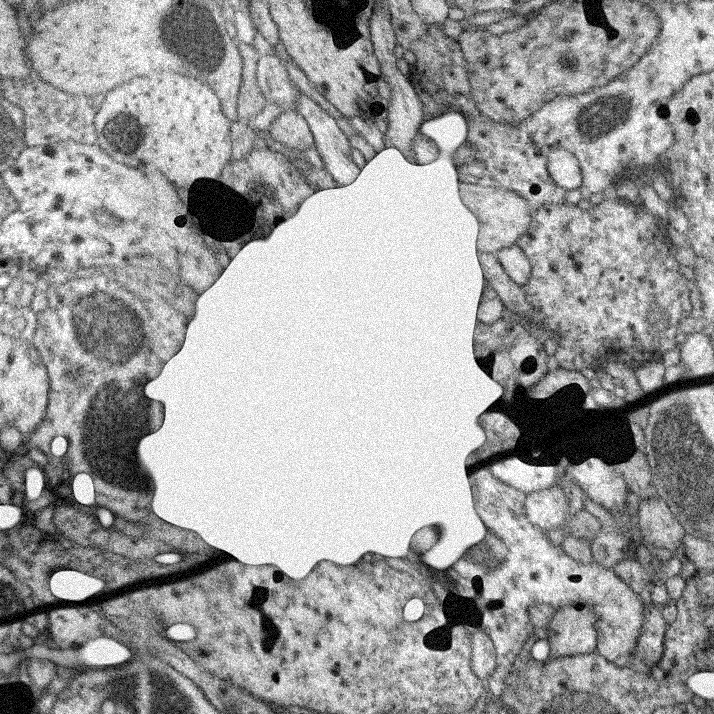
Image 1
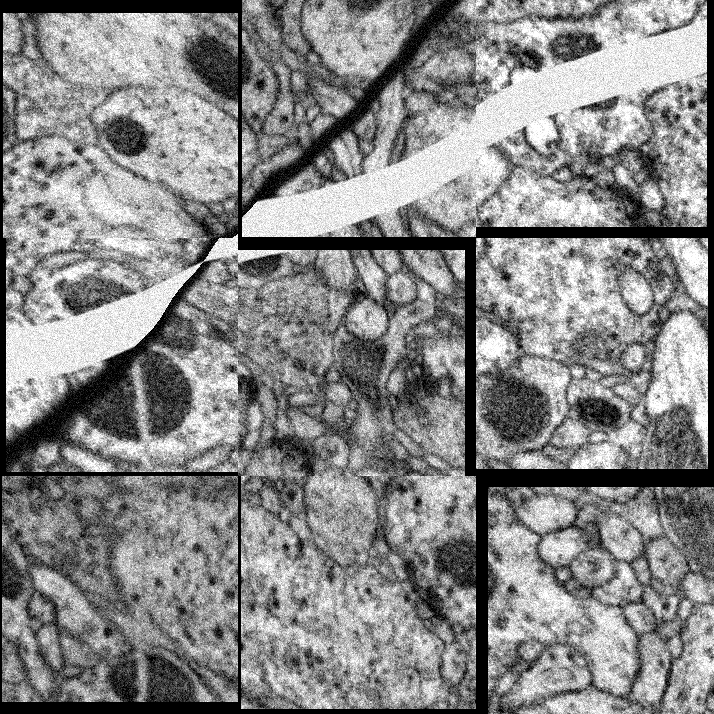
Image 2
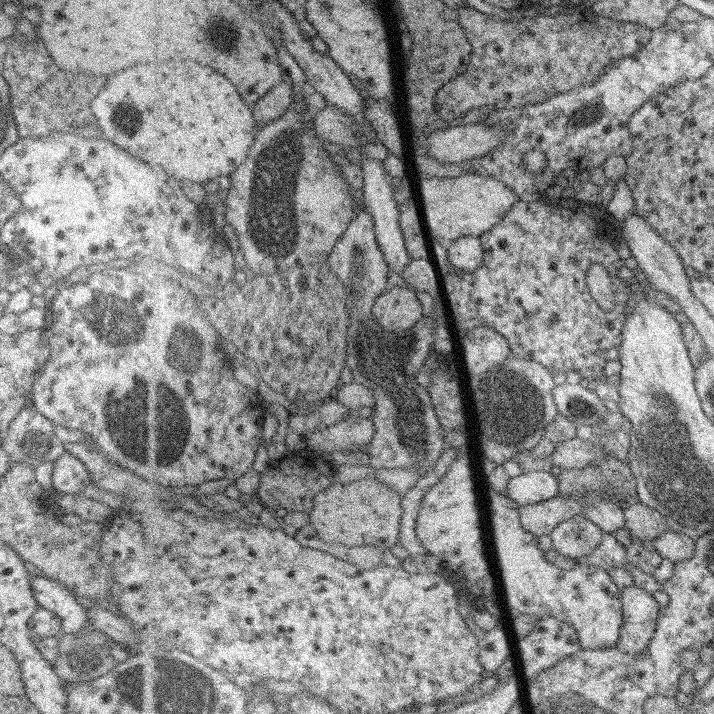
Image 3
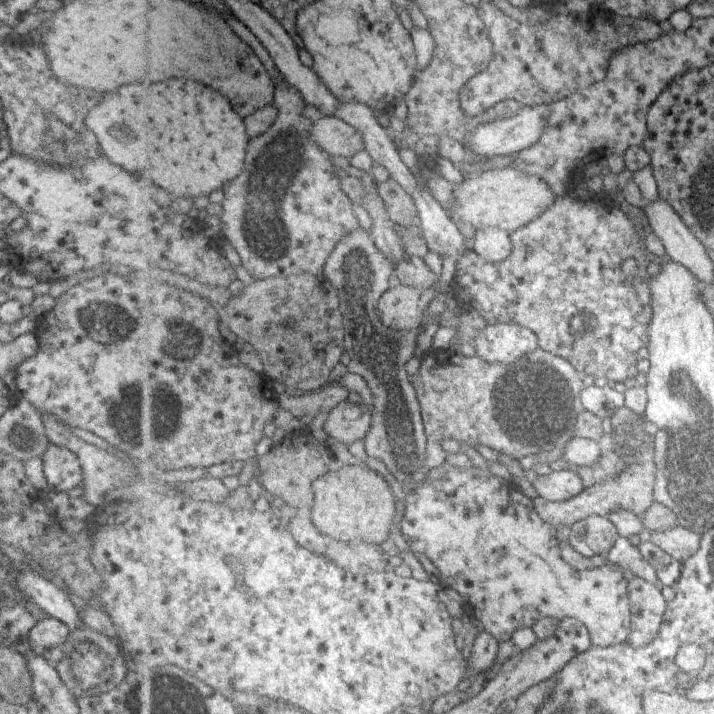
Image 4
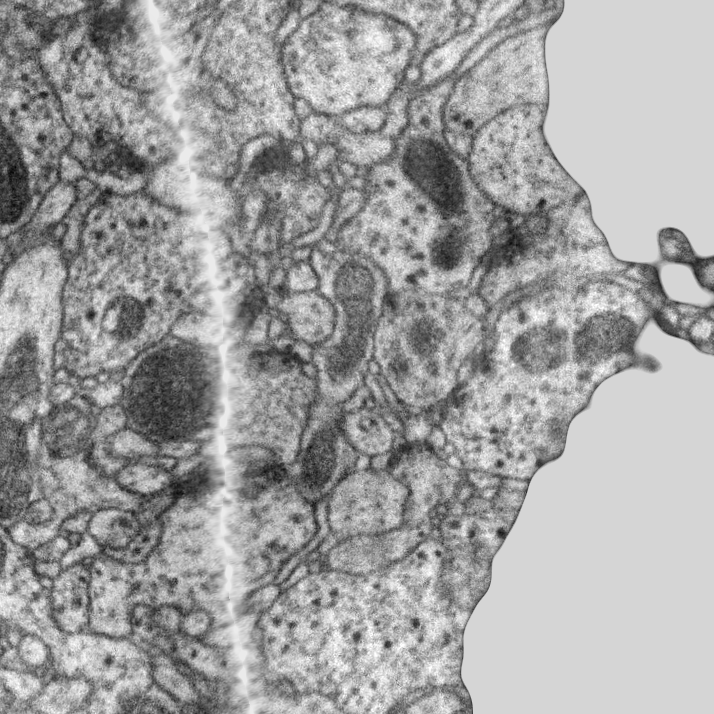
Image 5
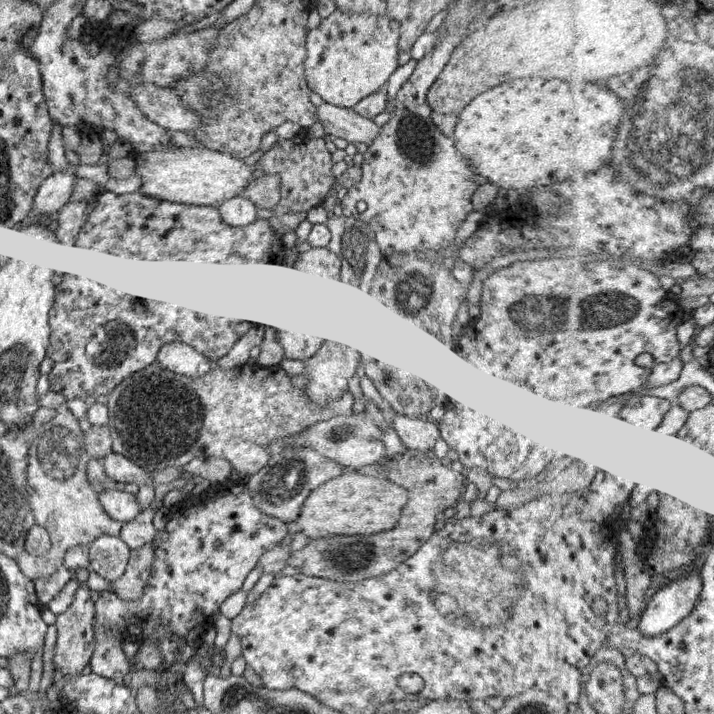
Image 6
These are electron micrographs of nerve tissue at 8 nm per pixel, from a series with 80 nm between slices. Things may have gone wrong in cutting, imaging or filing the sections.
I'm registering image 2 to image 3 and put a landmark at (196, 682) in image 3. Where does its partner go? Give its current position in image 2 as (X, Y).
(184, 685)

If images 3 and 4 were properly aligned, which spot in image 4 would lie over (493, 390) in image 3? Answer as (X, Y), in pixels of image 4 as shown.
(518, 383)

